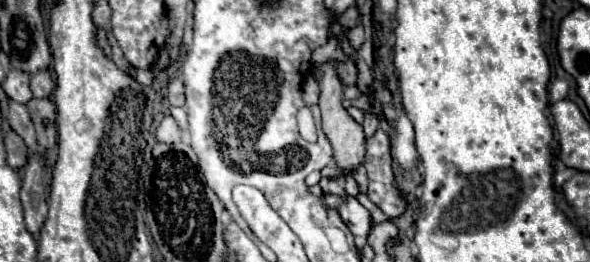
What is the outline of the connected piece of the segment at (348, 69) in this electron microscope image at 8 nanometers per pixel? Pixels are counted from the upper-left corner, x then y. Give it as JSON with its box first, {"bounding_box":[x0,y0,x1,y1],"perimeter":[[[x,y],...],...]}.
{"bounding_box":[336,59,358,85],"perimeter":[[[348,59],[346,63],[336,63],[338,65],[338,71],[340,71],[340,79],[342,79],[342,83],[344,85],[356,85],[356,75],[358,75],[358,71],[356,71],[356,65]]]}

